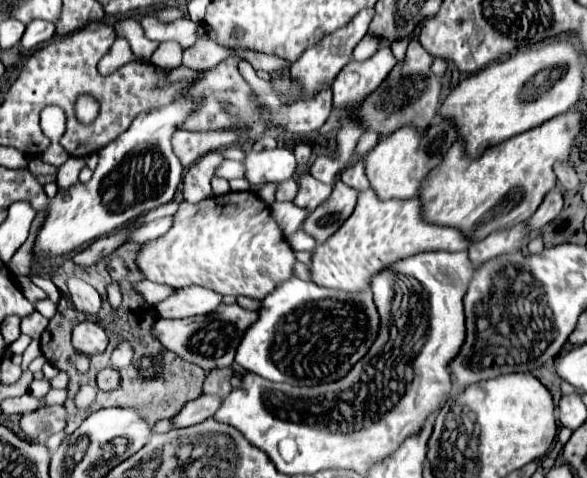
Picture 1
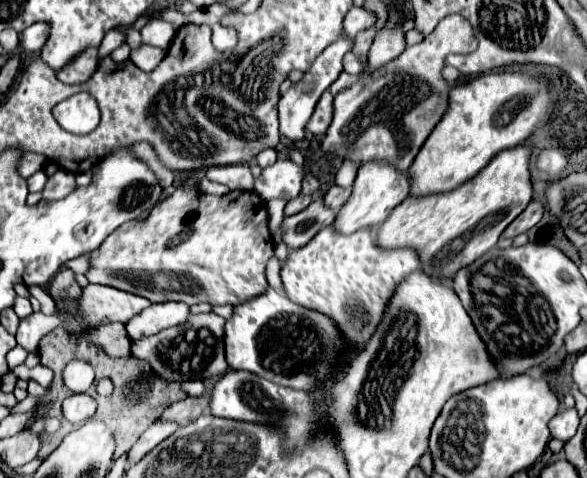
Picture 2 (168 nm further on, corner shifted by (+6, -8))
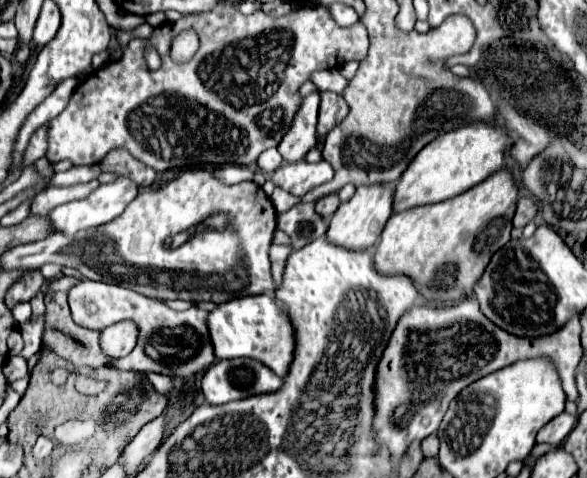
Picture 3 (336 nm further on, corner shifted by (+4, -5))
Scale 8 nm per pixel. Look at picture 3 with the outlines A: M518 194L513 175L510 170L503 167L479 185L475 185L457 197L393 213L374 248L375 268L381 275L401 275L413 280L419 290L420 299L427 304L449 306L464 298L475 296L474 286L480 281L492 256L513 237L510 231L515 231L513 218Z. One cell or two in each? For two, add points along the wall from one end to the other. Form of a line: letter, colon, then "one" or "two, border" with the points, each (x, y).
A: one

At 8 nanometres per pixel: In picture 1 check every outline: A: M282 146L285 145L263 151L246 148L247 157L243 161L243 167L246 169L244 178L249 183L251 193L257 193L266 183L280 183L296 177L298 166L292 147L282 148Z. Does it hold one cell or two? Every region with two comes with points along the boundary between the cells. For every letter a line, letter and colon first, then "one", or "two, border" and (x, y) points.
A: one

